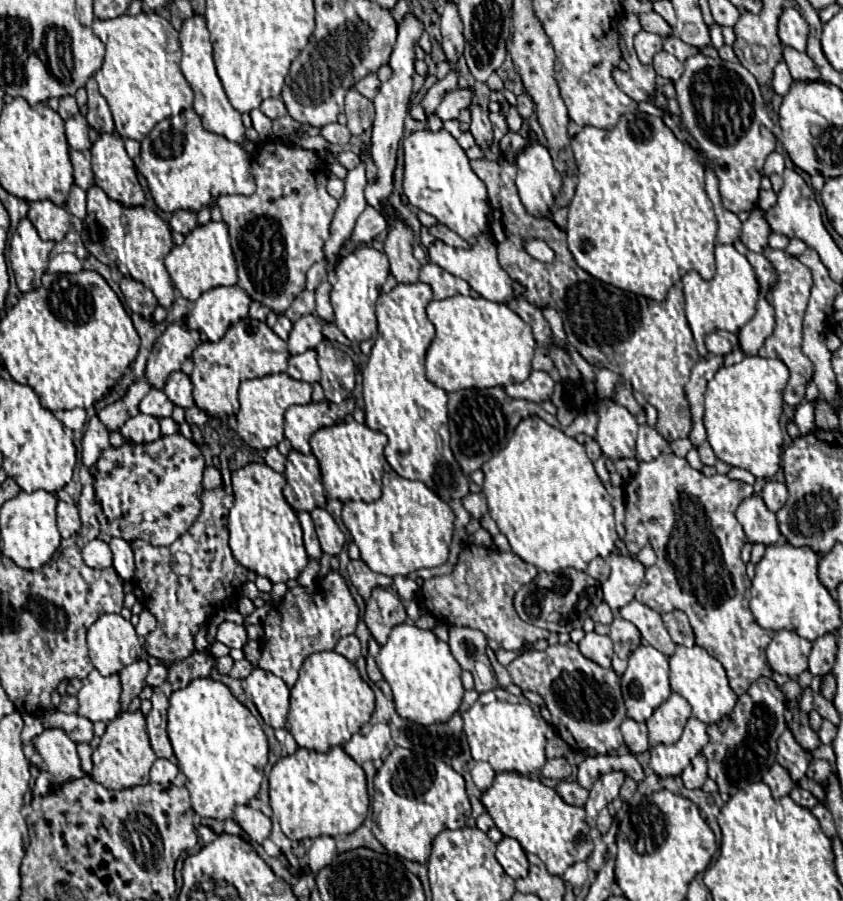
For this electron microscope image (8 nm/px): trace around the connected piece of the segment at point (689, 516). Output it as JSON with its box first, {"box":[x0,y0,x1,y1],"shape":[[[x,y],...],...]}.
{"box":[624,452,772,696],"shape":[[[662,452],[650,462],[640,462],[638,476],[624,487],[626,496],[626,548],[644,548],[650,544],[656,552],[656,564],[646,568],[646,578],[640,584],[640,594],[646,606],[666,614],[672,610],[682,610],[696,634],[696,644],[714,656],[726,670],[730,688],[740,696],[746,688],[760,676],[770,676],[772,670],[766,664],[766,646],[772,640],[772,630],[756,624],[748,602],[750,602],[750,580],[740,558],[740,550],[746,542],[744,530],[738,524],[734,512],[738,504],[754,492],[750,484],[740,480],[730,480],[724,474],[704,476],[694,470],[684,458],[672,452]]]}

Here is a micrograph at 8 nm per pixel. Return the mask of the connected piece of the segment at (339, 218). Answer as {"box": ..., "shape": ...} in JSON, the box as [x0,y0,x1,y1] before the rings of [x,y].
{"box":[326,160,366,258],"shape":[[[362,160],[360,166],[350,170],[346,176],[346,192],[340,198],[340,206],[334,216],[334,224],[330,228],[330,240],[326,242],[326,258],[334,258],[340,252],[358,216],[362,214],[362,208],[366,208],[364,186],[366,186],[366,176],[364,176],[364,160]]]}

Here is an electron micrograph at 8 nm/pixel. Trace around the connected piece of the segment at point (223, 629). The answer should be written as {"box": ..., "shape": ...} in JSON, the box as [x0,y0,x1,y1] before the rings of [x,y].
{"box":[216,622,246,648],"shape":[[[222,622],[216,630],[216,640],[226,644],[228,648],[244,648],[246,644],[246,630],[240,624],[234,622]]]}

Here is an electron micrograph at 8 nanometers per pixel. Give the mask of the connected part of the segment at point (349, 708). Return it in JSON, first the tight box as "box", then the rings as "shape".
{"box":[286,650,374,752],"shape":[[[334,650],[314,652],[304,660],[298,682],[290,688],[286,728],[300,748],[326,752],[330,746],[344,746],[370,720],[372,712],[374,692],[358,674],[356,664]]]}

